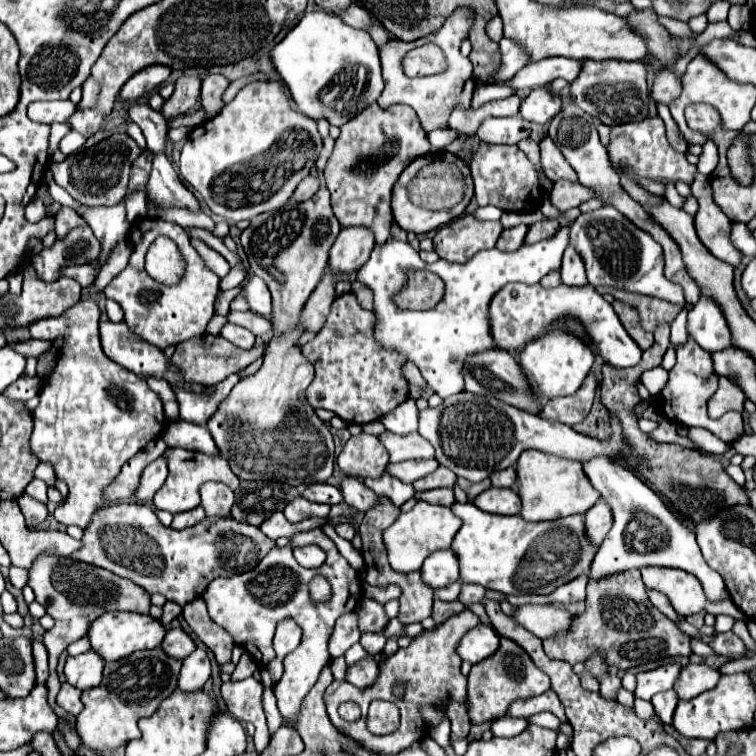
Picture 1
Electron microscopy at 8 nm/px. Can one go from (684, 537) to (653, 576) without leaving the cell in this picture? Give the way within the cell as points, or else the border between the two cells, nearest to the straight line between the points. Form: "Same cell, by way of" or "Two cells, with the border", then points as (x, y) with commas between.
Two cells, with the border (640, 570), (648, 567), (681, 569), (695, 575), (700, 580), (708, 599), (717, 601), (729, 598)

